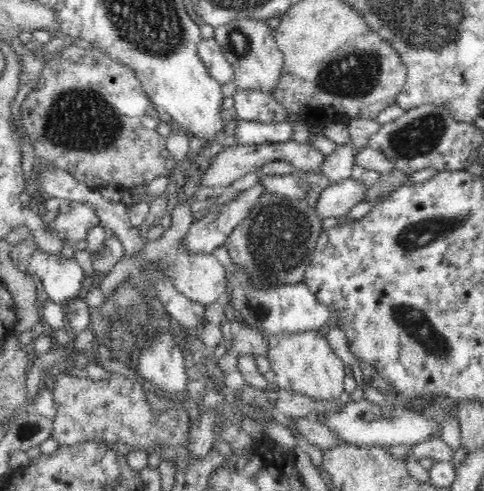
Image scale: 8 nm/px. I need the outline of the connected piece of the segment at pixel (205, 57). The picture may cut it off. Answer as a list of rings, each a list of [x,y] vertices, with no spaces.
[[[208,38],[200,40],[198,44],[199,57],[206,65],[208,73],[221,84],[234,81],[234,70],[224,56],[219,43],[214,38]]]

